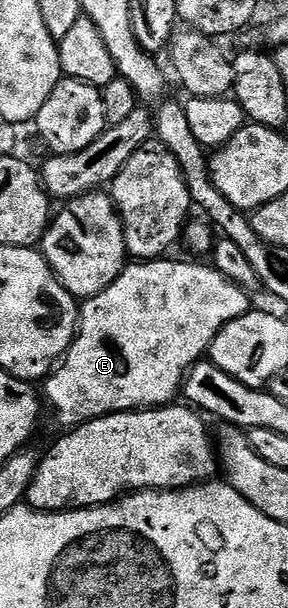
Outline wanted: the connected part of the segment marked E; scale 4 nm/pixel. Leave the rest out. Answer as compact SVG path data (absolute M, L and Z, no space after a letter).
M137 260L126 265L121 275L104 290L99 292L94 298L86 298L79 306L79 321L77 323L77 334L73 338L73 343L69 345L60 363L53 367L48 378L44 379L45 394L43 390L43 402L53 413L53 418L61 428L76 428L90 422L96 418L102 418L108 414L124 414L126 410L148 410L158 406L167 406L178 397L182 389L185 376L196 362L202 361L209 353L209 345L215 340L215 336L227 323L235 320L239 316L249 313L251 303L250 295L241 286L235 285L227 276L223 276L212 265L200 266L197 262L165 262L169 260Z

